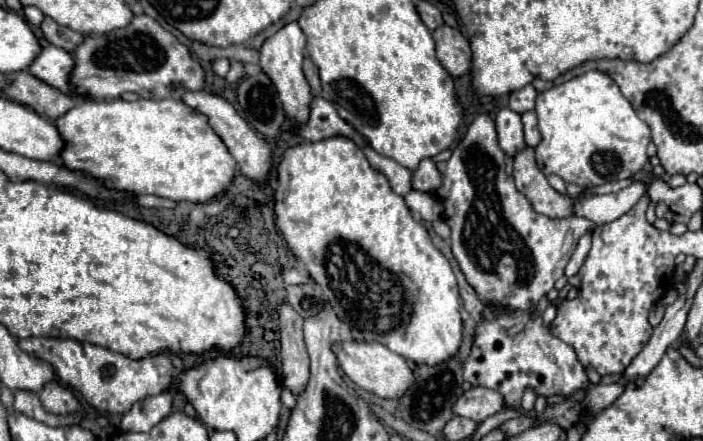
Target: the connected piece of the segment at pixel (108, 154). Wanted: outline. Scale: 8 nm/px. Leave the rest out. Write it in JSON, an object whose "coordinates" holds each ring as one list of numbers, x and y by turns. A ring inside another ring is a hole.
{"coordinates":[[120,98,108,102,78,100,70,112,56,120,56,126,66,142,66,148,60,154,64,166,70,170,82,170,88,176,102,180,108,188,134,194,154,194,176,202,208,202,222,194,222,190,230,186,230,178,238,174,238,166,234,166,234,158,230,158,230,150,226,150,222,138,206,126,206,118,202,118,202,114,194,114,194,110,184,102,178,102,178,98,140,98,134,102,124,102]]}

